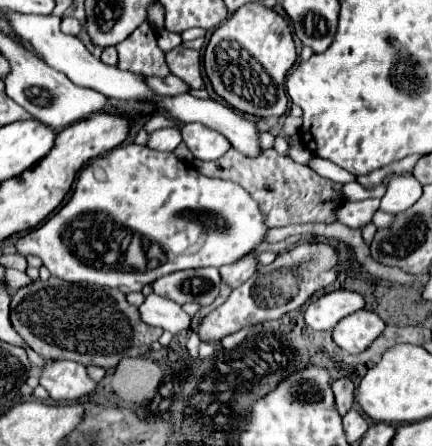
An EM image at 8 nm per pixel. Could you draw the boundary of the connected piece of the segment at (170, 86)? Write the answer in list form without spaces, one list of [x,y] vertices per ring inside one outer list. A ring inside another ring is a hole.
[[[169,74],[167,78],[147,78],[149,86],[153,86],[153,90],[165,94],[165,96],[177,96],[177,94],[185,94],[189,92],[189,84],[185,84],[181,78]]]

